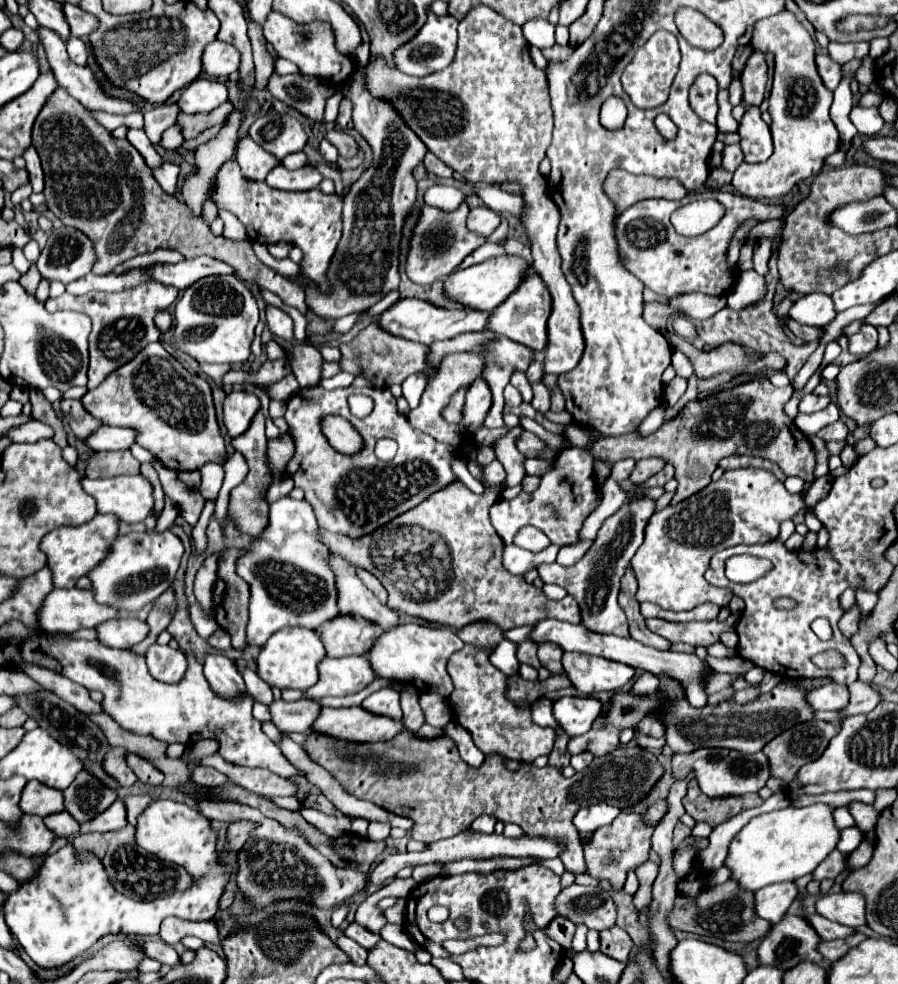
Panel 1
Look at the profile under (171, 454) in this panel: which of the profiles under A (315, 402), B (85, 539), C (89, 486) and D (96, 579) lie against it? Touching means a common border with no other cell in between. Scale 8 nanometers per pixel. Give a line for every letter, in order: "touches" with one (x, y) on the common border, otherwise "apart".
A: apart
B: apart
C: apart
D: apart

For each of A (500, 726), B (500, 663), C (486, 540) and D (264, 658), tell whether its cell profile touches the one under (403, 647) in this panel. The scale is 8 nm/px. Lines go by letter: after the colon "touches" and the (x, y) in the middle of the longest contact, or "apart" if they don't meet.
A: touches (448, 671)
B: apart
C: touches (448, 627)
D: apart

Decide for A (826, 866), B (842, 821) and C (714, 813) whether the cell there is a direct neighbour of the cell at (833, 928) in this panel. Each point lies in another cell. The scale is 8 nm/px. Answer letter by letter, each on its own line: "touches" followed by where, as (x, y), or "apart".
A: apart
B: apart
C: apart

